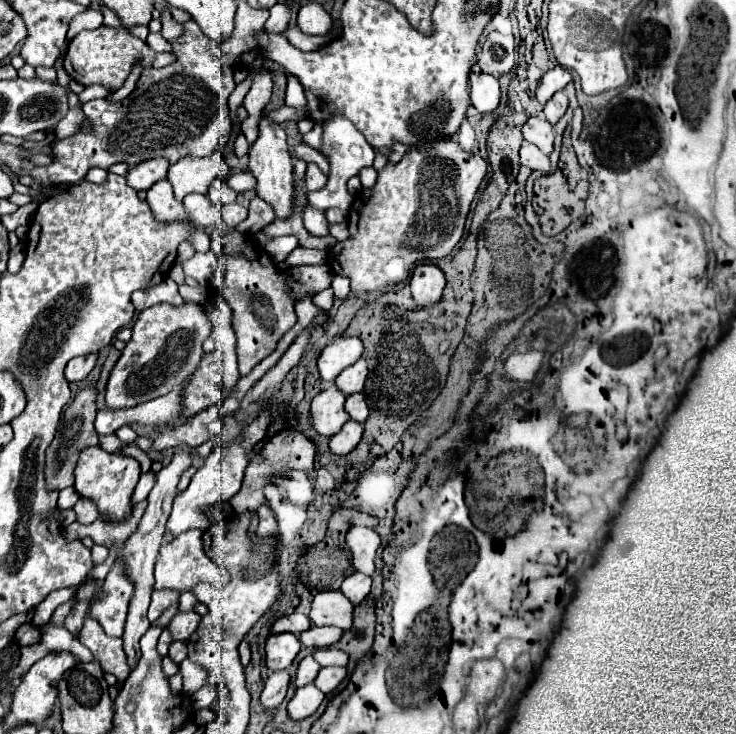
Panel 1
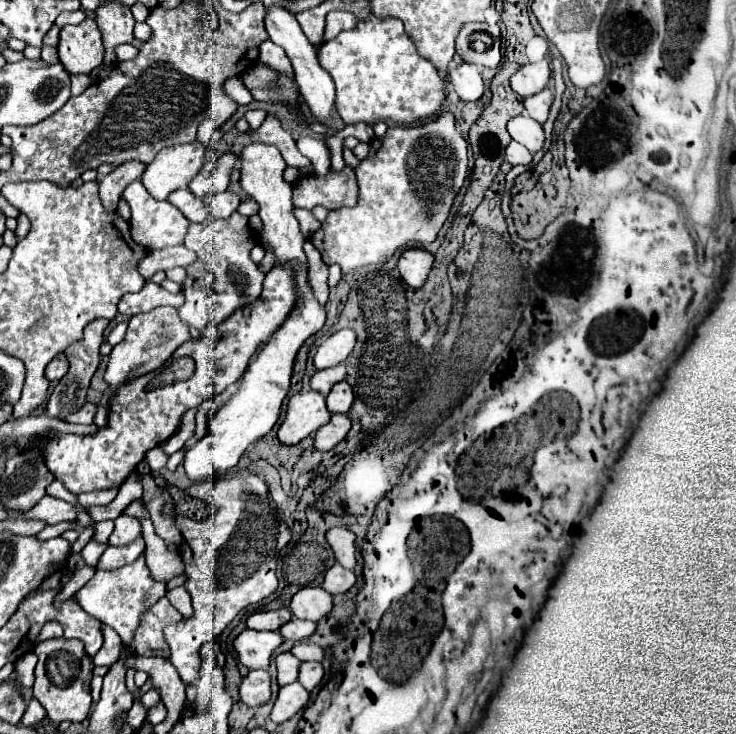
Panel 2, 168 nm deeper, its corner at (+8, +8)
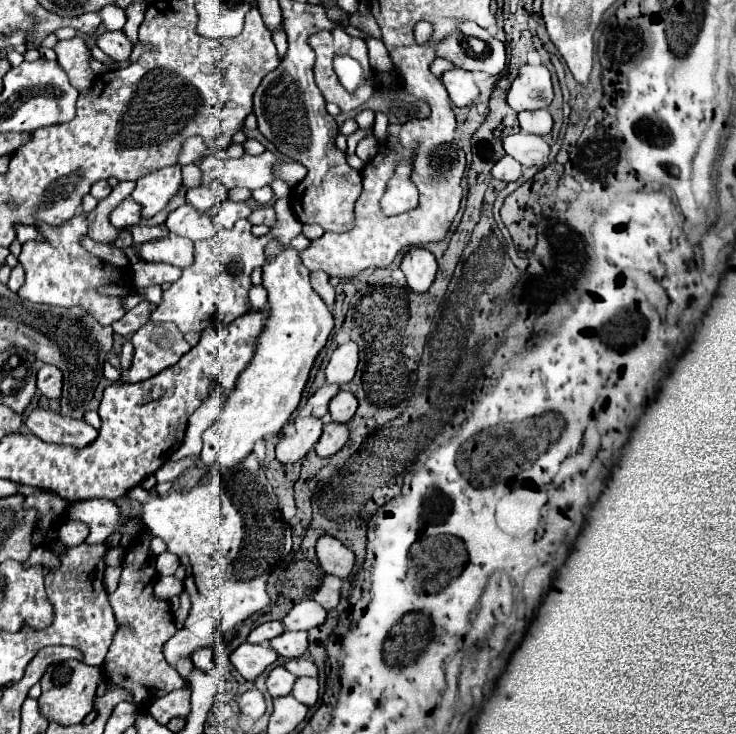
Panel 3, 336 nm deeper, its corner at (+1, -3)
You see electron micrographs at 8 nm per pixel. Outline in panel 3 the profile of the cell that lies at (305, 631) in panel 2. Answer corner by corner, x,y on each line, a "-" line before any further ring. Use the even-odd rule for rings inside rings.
285,631
283,635
277,635
269,641
271,649
277,651
277,655
285,659
295,659
305,655
307,651
307,633
305,631

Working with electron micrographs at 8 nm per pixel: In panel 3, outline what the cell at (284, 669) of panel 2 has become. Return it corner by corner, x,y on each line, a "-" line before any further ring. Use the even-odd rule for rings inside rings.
275,667
265,679
265,687
271,697
289,695
293,689
293,679
295,679
295,675
291,675
289,671
285,671
283,667

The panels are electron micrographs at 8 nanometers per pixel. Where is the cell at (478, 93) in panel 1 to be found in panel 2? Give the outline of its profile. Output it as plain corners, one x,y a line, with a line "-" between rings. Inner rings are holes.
460,64
458,68
454,68
450,72
450,78
456,86
458,96
464,102
476,102
476,100
482,98
484,82
482,82
480,68
476,64

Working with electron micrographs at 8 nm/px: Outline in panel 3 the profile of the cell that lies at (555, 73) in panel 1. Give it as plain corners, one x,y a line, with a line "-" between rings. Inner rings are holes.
521,65
515,77
507,103
519,113
525,109
545,109
553,101
551,73
543,65

